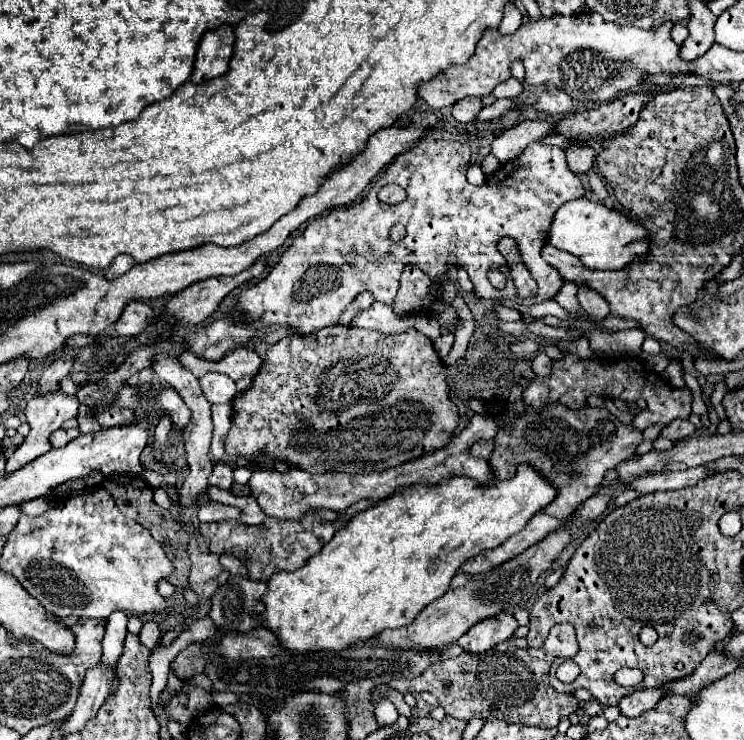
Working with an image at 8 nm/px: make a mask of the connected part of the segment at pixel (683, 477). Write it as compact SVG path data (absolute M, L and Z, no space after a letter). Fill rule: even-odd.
M695 466L695 468L687 468L685 472L657 472L651 476L643 476L625 486L637 490L639 494L649 494L649 492L657 492L657 490L679 490L679 488L695 486L699 482L699 478L703 480L713 474L715 472L711 472L709 466Z

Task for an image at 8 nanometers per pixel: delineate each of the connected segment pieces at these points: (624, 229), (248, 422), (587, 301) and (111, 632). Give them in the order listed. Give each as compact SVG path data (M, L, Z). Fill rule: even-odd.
M587 198L563 204L555 212L549 228L549 244L569 254L581 256L581 262L589 270L621 270L631 264L631 260L635 262L647 254L647 242L649 236L641 224L635 224L635 220L629 220L627 216Z
M327 326L315 334L295 334L279 340L273 344L263 360L261 372L255 376L251 388L243 392L239 398L233 402L233 424L225 440L225 452L227 454L241 454L245 458L251 458L255 452L265 452L273 460L287 462L289 466L295 466L299 470L311 472L311 474L325 474L325 472L373 472L373 470L385 470L397 464L403 464L407 460L419 458L423 452L431 452L437 448L443 448L449 438L453 436L453 430L459 422L459 412L457 408L451 408L449 400L449 384L447 384L447 372L445 366L439 358L439 354L433 348L433 342L415 329L395 334L395 336L383 336L381 332L375 330L363 330L363 328L353 328L353 326Z
M579 288L577 292L577 300L581 302L583 310L589 314L591 320L603 320L605 316L609 316L609 304L607 300L603 300L603 296L599 296L599 292L589 290L589 288Z
M113 612L107 618L105 638L103 638L103 662L109 666L117 664L117 658L123 650L123 640L127 634L127 614Z

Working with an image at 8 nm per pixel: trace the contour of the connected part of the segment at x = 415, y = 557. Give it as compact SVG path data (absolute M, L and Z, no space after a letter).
M521 464L515 476L495 480L487 484L487 488L479 488L479 484L467 480L467 476L455 476L455 480L439 484L439 488L403 488L403 492L395 492L395 496L387 496L387 500L355 514L351 522L337 530L321 552L311 556L299 570L275 572L275 576L267 580L269 588L263 596L265 612L261 614L261 624L273 630L289 652L297 654L343 650L369 640L385 628L407 626L423 606L447 592L451 578L465 560L483 550L497 548L509 536L521 532L531 516L551 504L555 496L557 490L553 484L529 464Z

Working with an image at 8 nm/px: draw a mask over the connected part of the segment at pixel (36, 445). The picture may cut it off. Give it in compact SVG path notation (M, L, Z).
M55 392L55 394L49 394L49 396L35 396L27 402L27 408L25 408L25 420L27 424L31 426L31 432L29 436L23 440L21 446L17 446L13 450L13 454L7 458L7 466L5 466L5 474L11 474L11 472L17 472L19 468L27 466L29 462L33 462L37 456L45 454L51 444L49 444L49 436L51 432L55 432L57 428L61 428L61 424L69 418L75 418L79 414L79 402L77 398L67 398L63 392Z

